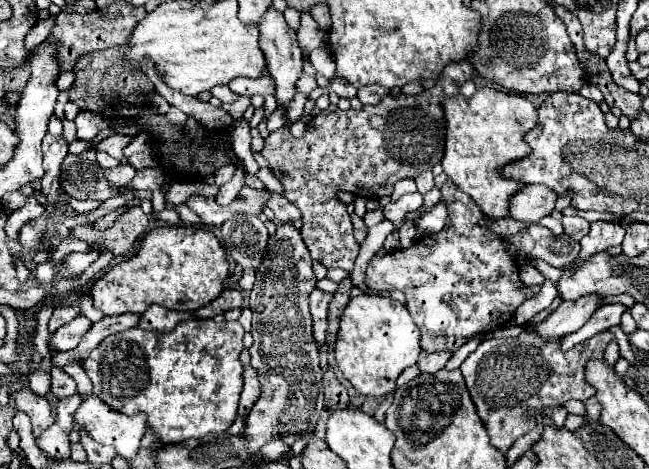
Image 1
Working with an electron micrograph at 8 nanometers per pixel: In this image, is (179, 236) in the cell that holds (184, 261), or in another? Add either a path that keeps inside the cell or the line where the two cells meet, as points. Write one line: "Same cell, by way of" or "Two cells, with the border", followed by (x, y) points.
Same cell, by way of (167, 246)

